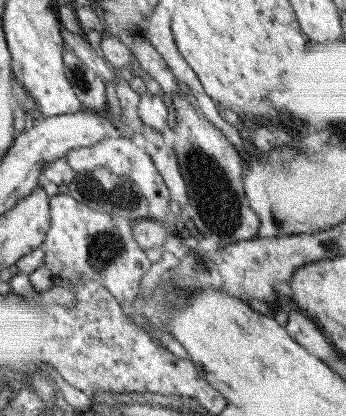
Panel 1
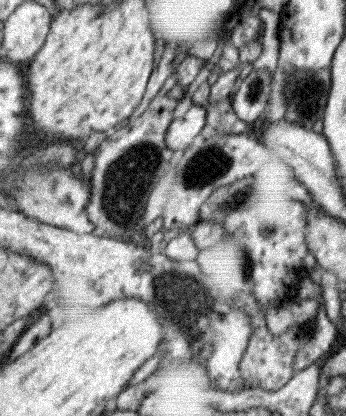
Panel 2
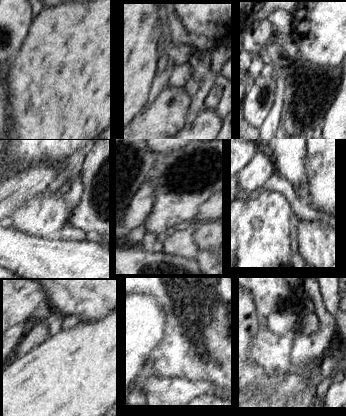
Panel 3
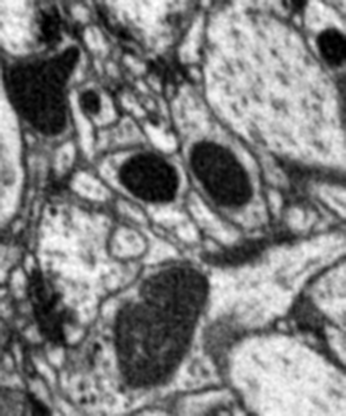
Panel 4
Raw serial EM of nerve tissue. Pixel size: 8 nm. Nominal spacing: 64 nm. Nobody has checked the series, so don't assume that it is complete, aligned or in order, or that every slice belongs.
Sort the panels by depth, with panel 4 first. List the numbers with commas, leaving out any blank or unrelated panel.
4, 3, 2, 1

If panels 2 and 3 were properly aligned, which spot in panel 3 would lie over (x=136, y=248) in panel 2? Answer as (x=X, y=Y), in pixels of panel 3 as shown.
(x=130, y=243)

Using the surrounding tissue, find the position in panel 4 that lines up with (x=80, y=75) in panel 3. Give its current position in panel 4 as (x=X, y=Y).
(x=256, y=77)

